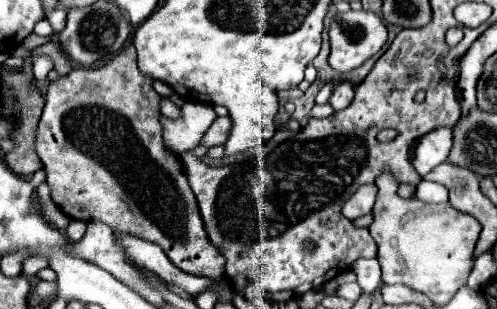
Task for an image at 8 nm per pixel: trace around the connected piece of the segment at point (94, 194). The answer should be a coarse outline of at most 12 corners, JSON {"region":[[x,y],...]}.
{"region":[[133,44],[49,84],[51,198],[223,278]]}

